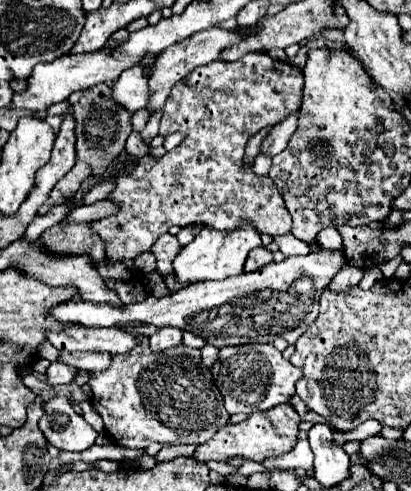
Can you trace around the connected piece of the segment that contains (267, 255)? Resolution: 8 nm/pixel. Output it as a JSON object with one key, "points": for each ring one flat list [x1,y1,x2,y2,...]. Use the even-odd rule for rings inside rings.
{"points":[[258,247,258,249,250,251,250,255,248,255,246,263,244,263,244,271,250,273,250,271,256,271,256,269,268,265,268,263,272,263,272,253,266,251,264,247]]}

